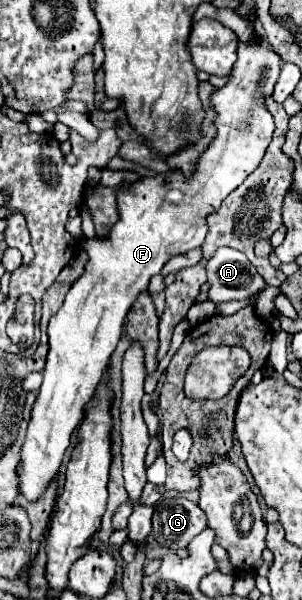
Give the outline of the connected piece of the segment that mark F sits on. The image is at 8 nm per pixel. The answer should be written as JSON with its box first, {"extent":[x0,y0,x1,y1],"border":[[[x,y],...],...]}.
{"extent":[18,34,282,500],"border":[[[256,34],[254,40],[250,42],[240,42],[238,60],[228,76],[228,82],[210,94],[210,106],[216,112],[216,118],[214,118],[216,136],[196,160],[192,176],[186,176],[182,168],[176,168],[174,172],[142,176],[134,182],[122,182],[120,188],[116,190],[118,222],[112,226],[110,234],[94,236],[82,242],[82,248],[88,254],[88,262],[84,266],[84,274],[74,282],[74,286],[66,294],[66,300],[60,312],[50,318],[50,324],[48,324],[50,350],[48,350],[46,368],[44,368],[44,382],[32,406],[32,418],[30,418],[26,442],[22,448],[22,460],[20,460],[22,472],[20,472],[18,490],[28,500],[36,500],[46,490],[48,482],[56,476],[62,464],[64,452],[70,444],[70,436],[76,430],[76,426],[82,422],[84,406],[92,398],[100,378],[104,376],[104,370],[108,368],[110,354],[116,350],[116,344],[122,336],[126,314],[130,312],[138,294],[148,290],[150,278],[154,274],[160,274],[162,266],[172,256],[178,256],[202,246],[208,232],[208,226],[206,226],[208,214],[212,214],[220,206],[220,202],[236,186],[240,186],[248,174],[252,174],[260,166],[264,152],[268,144],[272,142],[272,134],[274,134],[274,116],[264,106],[264,100],[272,98],[280,68],[282,68],[282,58],[270,48],[270,44],[266,44],[266,40],[260,34]]]}

